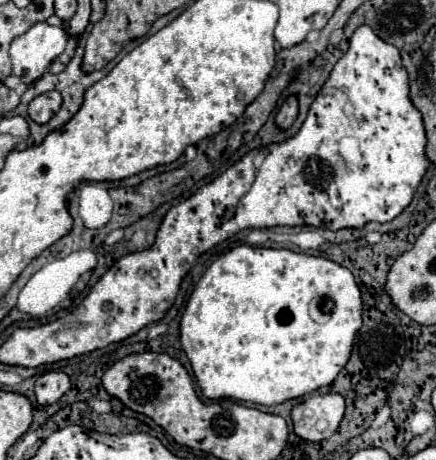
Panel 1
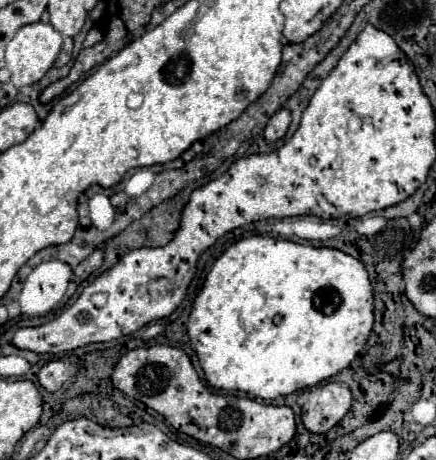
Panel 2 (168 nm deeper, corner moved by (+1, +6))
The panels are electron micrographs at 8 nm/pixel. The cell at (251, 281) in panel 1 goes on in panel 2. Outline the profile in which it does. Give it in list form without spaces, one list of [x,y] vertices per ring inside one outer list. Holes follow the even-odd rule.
[[[263,235],[245,237],[225,249],[225,253],[213,263],[201,291],[197,293],[193,307],[191,307],[189,321],[187,321],[189,339],[197,351],[199,363],[205,371],[205,379],[209,381],[209,385],[213,385],[217,389],[227,389],[227,391],[245,391],[245,393],[251,393],[265,401],[272,401],[278,397],[314,387],[345,369],[363,349],[363,345],[371,333],[371,327],[373,327],[373,289],[371,289],[369,275],[361,261],[357,261],[355,257],[351,257],[339,249],[311,247],[311,245],[303,245],[303,243],[295,243],[295,241],[287,241],[287,239],[263,237]]]

